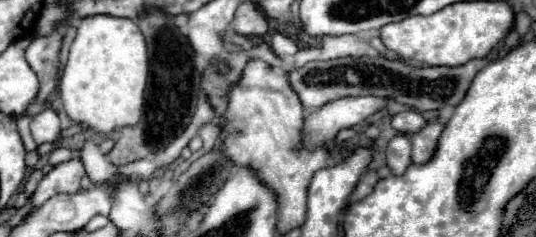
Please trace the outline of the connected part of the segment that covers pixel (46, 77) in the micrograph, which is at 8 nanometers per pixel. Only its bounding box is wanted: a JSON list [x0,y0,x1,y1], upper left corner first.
[26,31,64,101]

